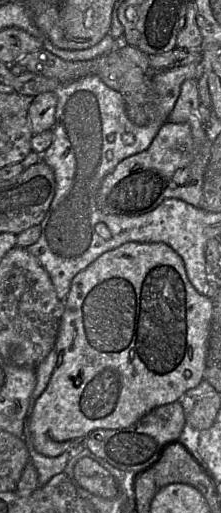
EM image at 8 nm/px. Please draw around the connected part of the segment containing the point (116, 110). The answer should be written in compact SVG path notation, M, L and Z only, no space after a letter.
M194 62L152 75L152 88L156 95L156 109L153 120L146 125L136 125L126 112L122 95L108 87L98 76L90 75L72 81L59 87L54 93L57 95L55 123L51 131L52 144L41 155L41 160L53 170L56 181L55 195L50 208L41 223L40 238L26 249L48 272L59 299L64 301L69 294L73 278L87 268L100 255L108 251L106 241L111 237L109 228L101 223L107 223L106 218L112 214L102 212L96 203L97 193L101 183L118 163L122 160L146 150L164 123L168 121L173 110L182 83L187 79L198 79L202 75L201 62Z

